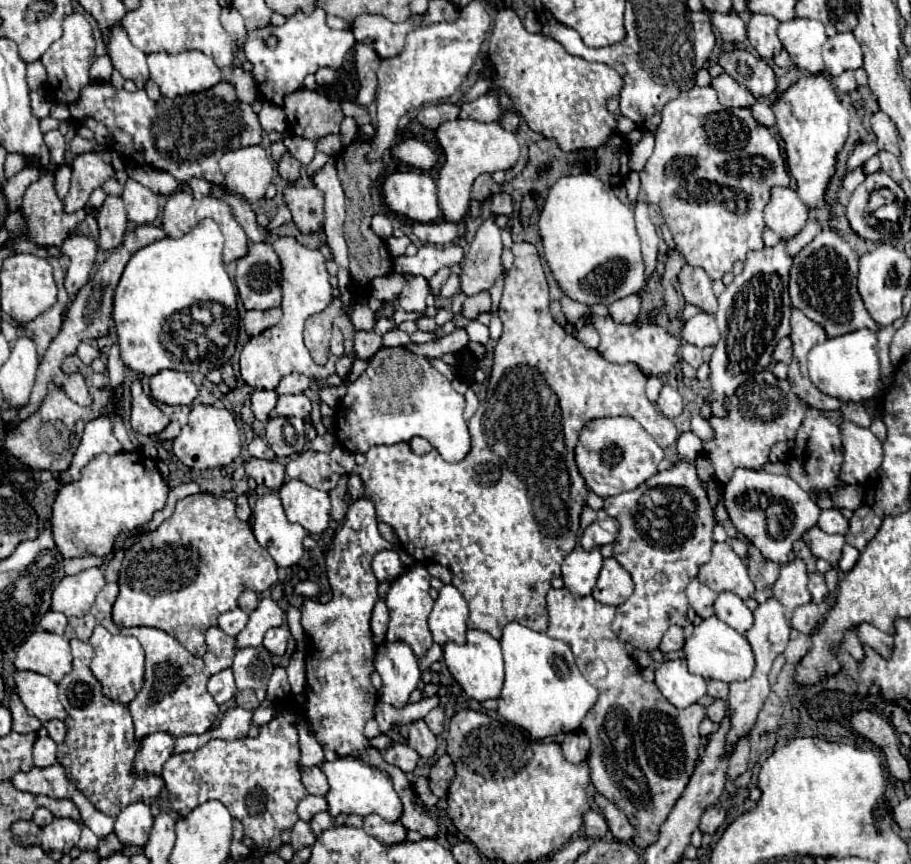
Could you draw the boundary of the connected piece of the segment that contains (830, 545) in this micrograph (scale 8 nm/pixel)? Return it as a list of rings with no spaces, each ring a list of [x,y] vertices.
[[[812,526],[802,534],[802,540],[806,542],[806,546],[812,550],[812,554],[816,558],[828,560],[832,566],[838,564],[840,552],[842,552],[842,546],[844,546],[844,536],[826,534],[818,526]]]

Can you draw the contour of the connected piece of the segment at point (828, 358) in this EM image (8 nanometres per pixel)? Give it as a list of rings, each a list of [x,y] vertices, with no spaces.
[[[860,330],[836,338],[828,338],[822,344],[816,344],[808,354],[808,372],[816,388],[838,400],[868,400],[878,392],[880,378],[880,360],[878,360],[878,340],[876,332]]]

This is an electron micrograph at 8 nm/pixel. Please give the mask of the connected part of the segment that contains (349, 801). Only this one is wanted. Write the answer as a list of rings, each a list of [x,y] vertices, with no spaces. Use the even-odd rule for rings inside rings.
[[[346,756],[346,758],[336,758],[332,762],[322,762],[322,772],[328,778],[328,812],[332,816],[338,814],[358,814],[358,816],[368,816],[372,812],[384,816],[384,820],[398,820],[402,814],[402,804],[398,794],[392,788],[392,780],[378,770],[372,764],[362,762],[360,758]]]

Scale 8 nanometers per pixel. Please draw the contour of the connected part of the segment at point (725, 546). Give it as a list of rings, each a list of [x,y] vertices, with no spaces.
[[[728,542],[712,546],[712,558],[700,566],[698,580],[708,584],[714,592],[730,590],[742,600],[748,600],[754,594],[754,584],[748,576],[744,560],[736,556]]]

